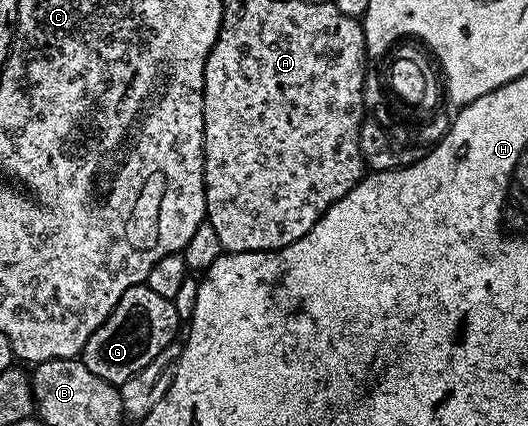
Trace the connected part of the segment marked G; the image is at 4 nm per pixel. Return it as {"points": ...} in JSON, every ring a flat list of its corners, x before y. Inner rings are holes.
{"points":[[147,284,134,285,121,295,117,307,93,331,93,335,85,343,81,359,93,375,101,375,101,379,112,383,128,381,145,363,153,363,167,345,176,340,175,332,181,325,181,319,175,310,174,301,157,295]]}

